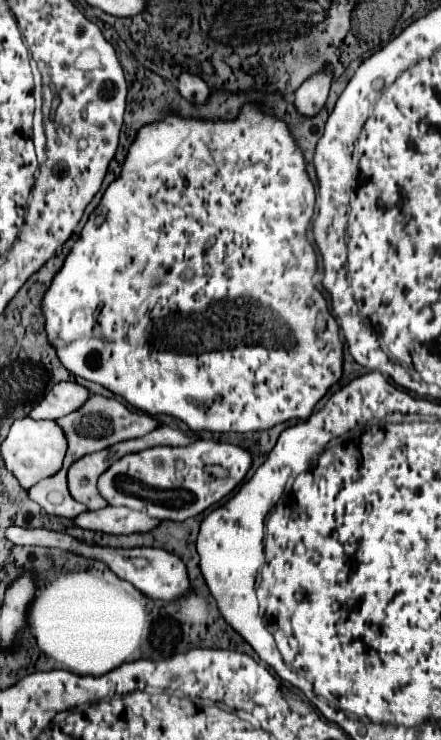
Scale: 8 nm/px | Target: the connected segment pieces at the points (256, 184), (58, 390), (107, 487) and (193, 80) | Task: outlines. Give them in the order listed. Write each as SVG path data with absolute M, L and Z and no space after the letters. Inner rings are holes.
M258 101L242 105L238 117L234 119L184 117L172 111L160 121L142 125L132 145L128 147L128 155L120 145L113 162L118 165L122 163L120 175L111 178L115 172L113 169L108 170L100 190L86 207L81 221L68 239L70 241L76 235L76 241L72 241L70 253L66 255L62 269L54 275L50 287L42 297L46 337L48 343L56 349L56 355L62 361L62 365L72 375L106 387L114 395L126 399L132 407L152 417L172 415L184 421L194 433L198 431L248 433L272 429L274 425L284 423L288 419L308 419L316 403L342 377L344 341L340 335L340 325L328 307L328 299L312 283L312 277L318 269L318 261L316 251L308 239L308 229L314 215L316 192L314 183L306 171L304 151L296 143L290 127Z
M76 381L56 383L54 389L30 411L32 419L58 419L72 413L88 399L88 391Z
M194 441L186 447L152 447L118 459L98 479L98 491L110 505L126 505L154 519L186 521L226 497L250 469L250 453L238 445Z
M188 71L180 73L178 89L180 89L182 97L186 97L188 101L194 101L194 103L202 103L208 97L208 93L210 93L208 85L198 75L192 75Z

